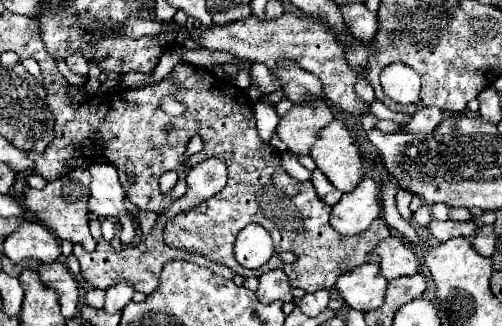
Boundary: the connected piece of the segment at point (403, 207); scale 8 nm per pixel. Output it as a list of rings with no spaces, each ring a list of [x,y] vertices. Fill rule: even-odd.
[[[399,191],[395,195],[395,203],[397,203],[397,211],[399,215],[405,219],[405,221],[411,221],[413,219],[413,213],[409,211],[409,201],[413,199],[413,195],[409,195],[407,191]]]

